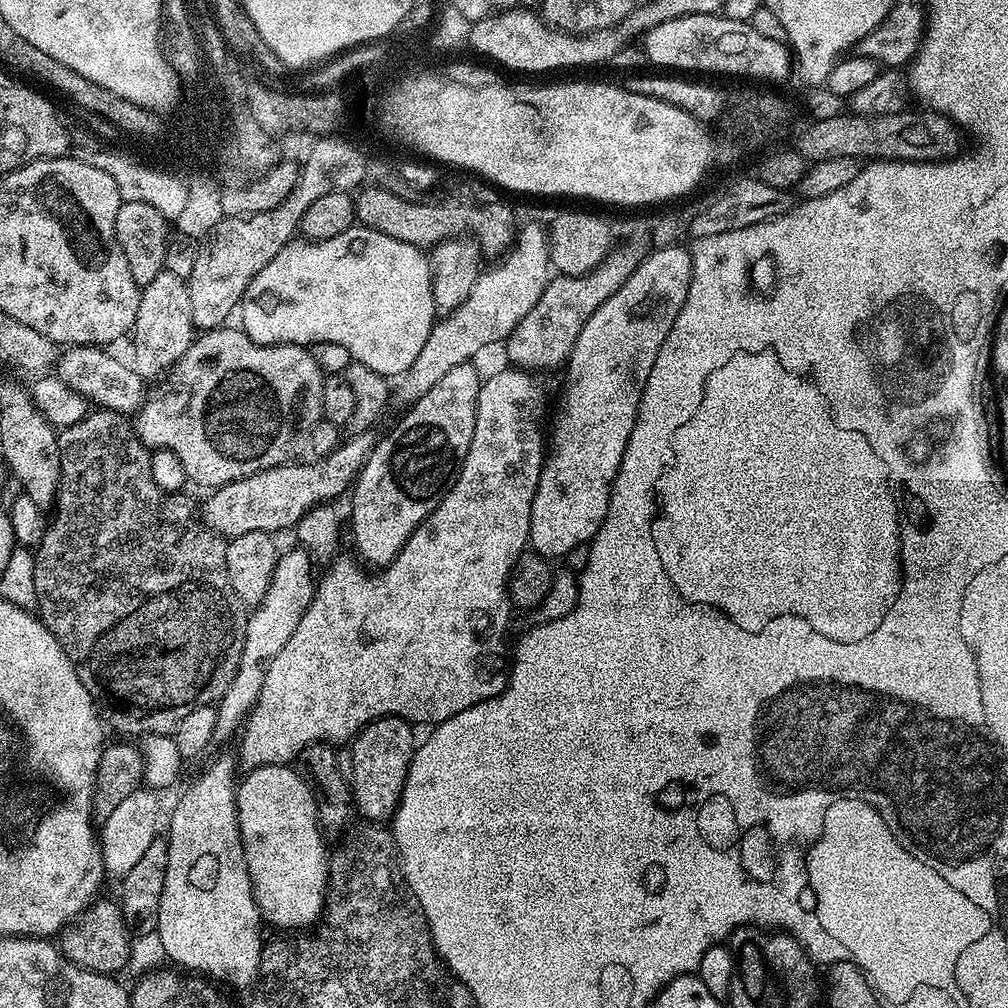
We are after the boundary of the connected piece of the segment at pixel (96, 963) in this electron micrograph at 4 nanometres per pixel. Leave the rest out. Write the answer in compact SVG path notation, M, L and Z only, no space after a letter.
M100 898L83 916L72 921L58 936L58 947L71 964L85 968L91 972L120 974L129 967L132 959L133 937L130 935L128 923L124 920L124 912L115 899Z

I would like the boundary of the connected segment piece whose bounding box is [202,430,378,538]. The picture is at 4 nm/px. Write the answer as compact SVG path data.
M369 430L367 432L352 432L351 435L345 439L343 442L339 444L330 454L326 454L325 456L321 456L319 458L309 459L309 464L304 464L305 462L293 462L291 464L279 464L278 466L274 466L270 470L262 470L258 474L250 474L246 478L242 478L241 480L235 480L234 482L230 482L229 484L224 484L218 489L215 489L211 493L212 496L208 501L205 502L204 508L202 504L202 519L208 527L215 530L215 532L220 533L221 536L225 538L231 538L237 536L238 534L250 534L251 532L270 532L273 534L279 534L283 528L288 528L288 530L295 529L295 526L302 517L305 516L307 512L311 510L311 508L317 508L320 504L326 504L329 502L339 501L339 496L349 491L355 485L357 476L360 475L360 471L364 469L364 464L368 460L368 455L374 450L374 446L376 445L376 441L378 439L377 433L375 431Z

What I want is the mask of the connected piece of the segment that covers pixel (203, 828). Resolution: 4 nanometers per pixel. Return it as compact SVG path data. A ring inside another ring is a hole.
M228 756L218 757L181 794L180 801L174 806L171 805L166 823L168 842L166 878L162 890L162 902L158 910L156 931L162 938L167 959L171 962L173 960L177 964L173 964L177 969L188 974L199 974L217 985L229 984L232 988L249 987L248 989L251 989L260 975L262 917L252 893L252 883L246 866L246 854L240 837L238 810L236 809L238 764L233 757L232 760Z

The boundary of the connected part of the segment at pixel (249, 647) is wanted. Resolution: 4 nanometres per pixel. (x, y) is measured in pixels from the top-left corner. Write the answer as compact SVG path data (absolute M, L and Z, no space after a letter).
M295 547L277 559L266 594L260 599L259 604L251 609L234 682L230 682L226 694L215 705L216 729L212 735L213 741L228 740L241 729L242 723L256 704L270 662L278 658L282 646L290 642L290 634L298 630L298 622L302 622L316 592L317 581L314 576L312 580L314 561L303 547Z

